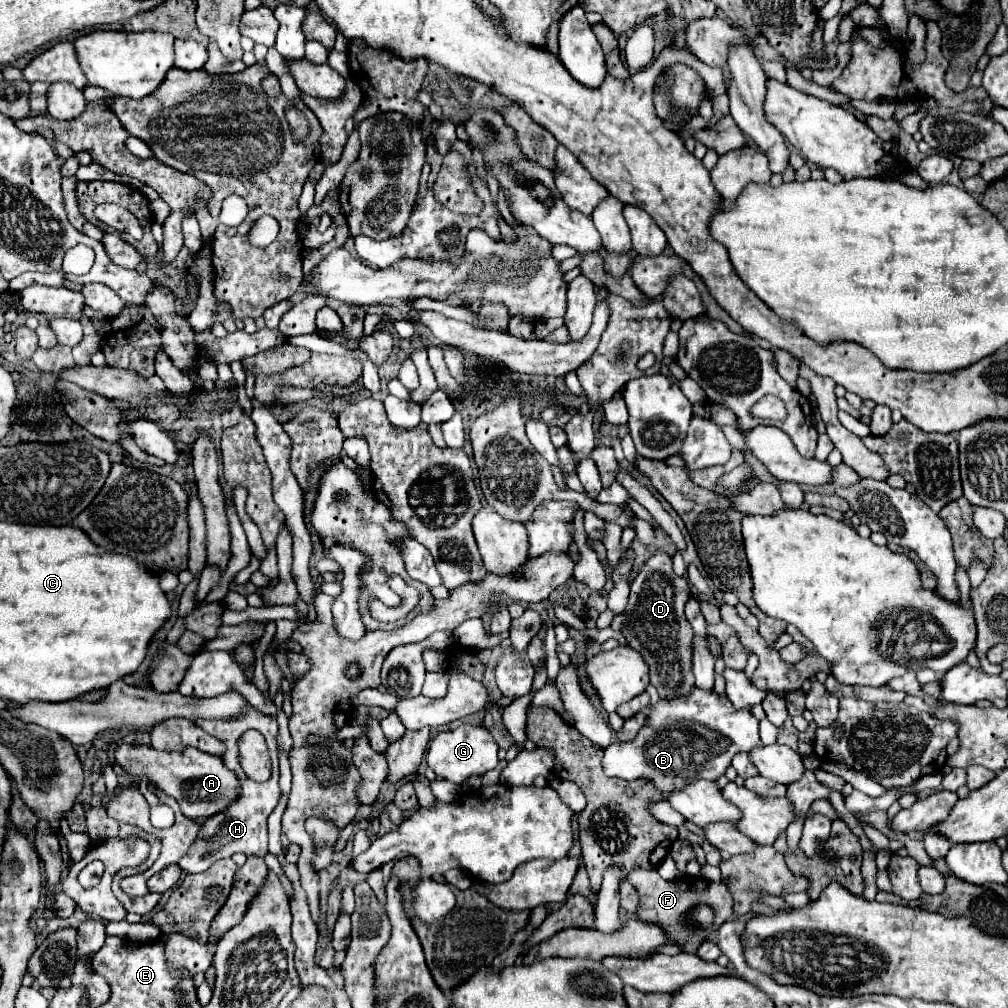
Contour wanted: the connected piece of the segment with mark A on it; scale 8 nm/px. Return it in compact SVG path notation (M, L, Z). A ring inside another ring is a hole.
M118 744L114 752L116 764L130 776L144 776L150 784L164 794L178 800L184 816L192 820L206 820L214 812L226 810L228 804L238 796L238 780L218 756L198 752L198 748L184 748L182 752L158 752L146 744Z

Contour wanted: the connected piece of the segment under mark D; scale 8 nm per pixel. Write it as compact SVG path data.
M656 552L630 582L630 596L626 612L614 616L610 628L624 634L628 646L638 650L650 666L650 682L656 686L660 698L674 700L690 696L694 688L692 674L692 628L684 616L684 604L692 596L686 578L672 572L672 558Z

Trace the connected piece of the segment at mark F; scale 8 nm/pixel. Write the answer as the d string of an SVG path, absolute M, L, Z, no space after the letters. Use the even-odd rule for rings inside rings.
M634 868L634 872L630 872L630 876L626 876L626 878L636 888L636 892L640 894L640 904L638 904L636 916L640 920L654 922L654 924L660 924L662 928L666 928L666 932L670 934L670 938L676 944L688 946L688 948L682 948L686 952L696 952L698 950L698 944L702 940L706 940L722 922L726 922L728 918L732 918L732 912L734 912L732 910L732 896L730 896L730 890L726 890L726 884L722 884L722 882L710 882L710 880L690 878L690 876L680 876L676 880L664 880L656 870L646 870L646 868ZM698 902L704 902L704 904L712 906L714 912L716 912L714 928L710 928L706 932L692 930L690 926L684 924L686 912L692 906L696 906Z

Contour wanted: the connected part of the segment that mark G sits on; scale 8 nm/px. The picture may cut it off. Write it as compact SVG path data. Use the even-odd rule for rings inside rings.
M462 724L456 730L438 732L430 740L430 748L426 750L426 764L436 772L436 776L460 784L472 774L484 774L498 766L498 744L484 726Z

